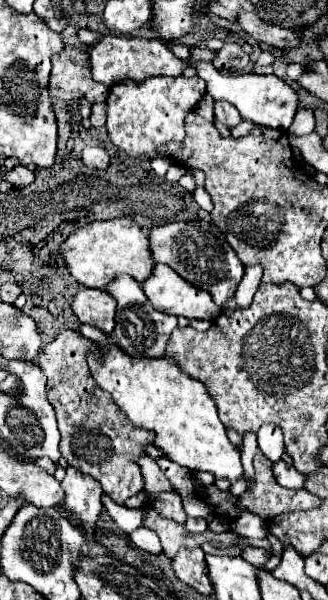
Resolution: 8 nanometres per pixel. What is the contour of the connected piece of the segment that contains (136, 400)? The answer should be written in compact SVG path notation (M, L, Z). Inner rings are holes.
M118 345L108 351L100 347L100 353L102 357L86 353L94 381L114 397L116 405L134 425L154 431L154 445L170 461L190 471L210 471L216 479L226 477L232 483L242 477L240 453L226 437L226 427L218 419L214 399L200 381L188 377L170 357L130 357Z

